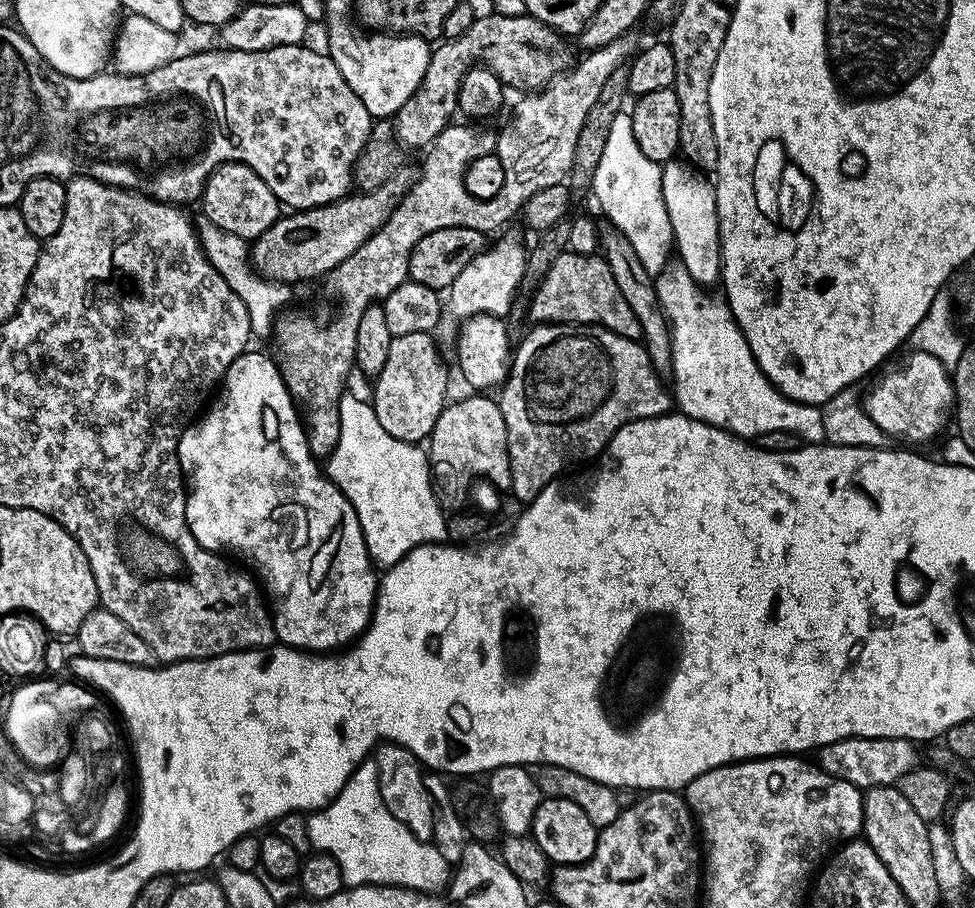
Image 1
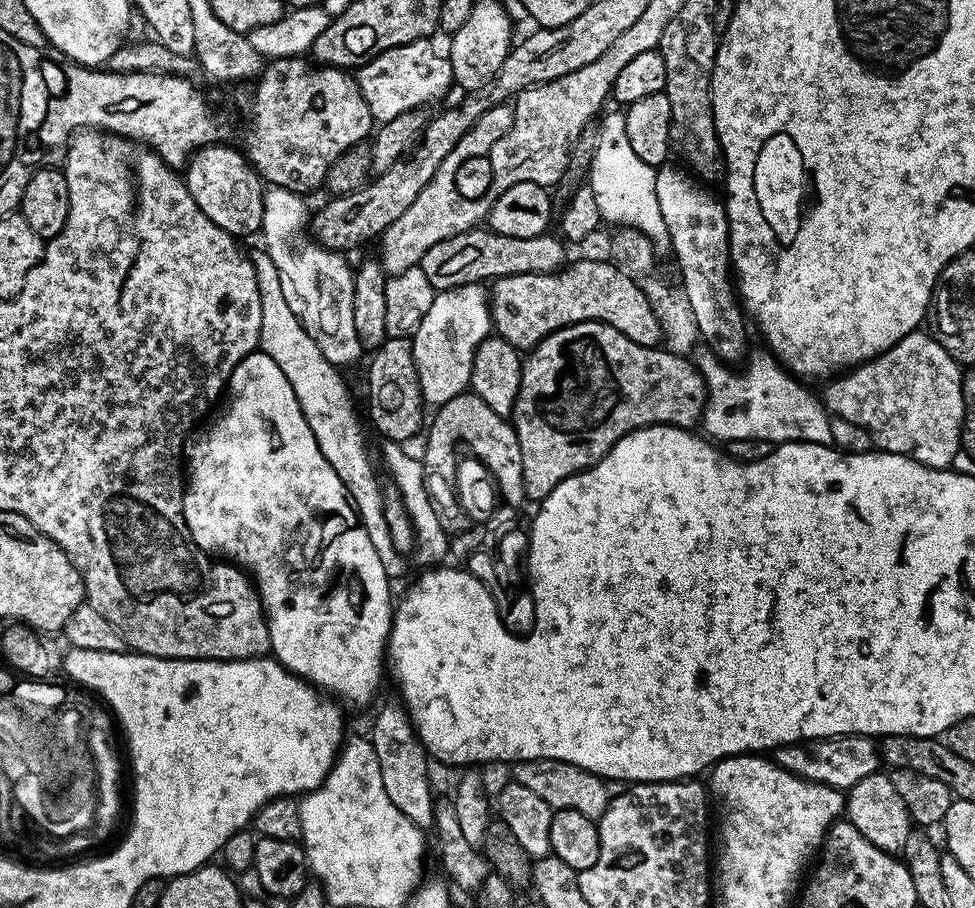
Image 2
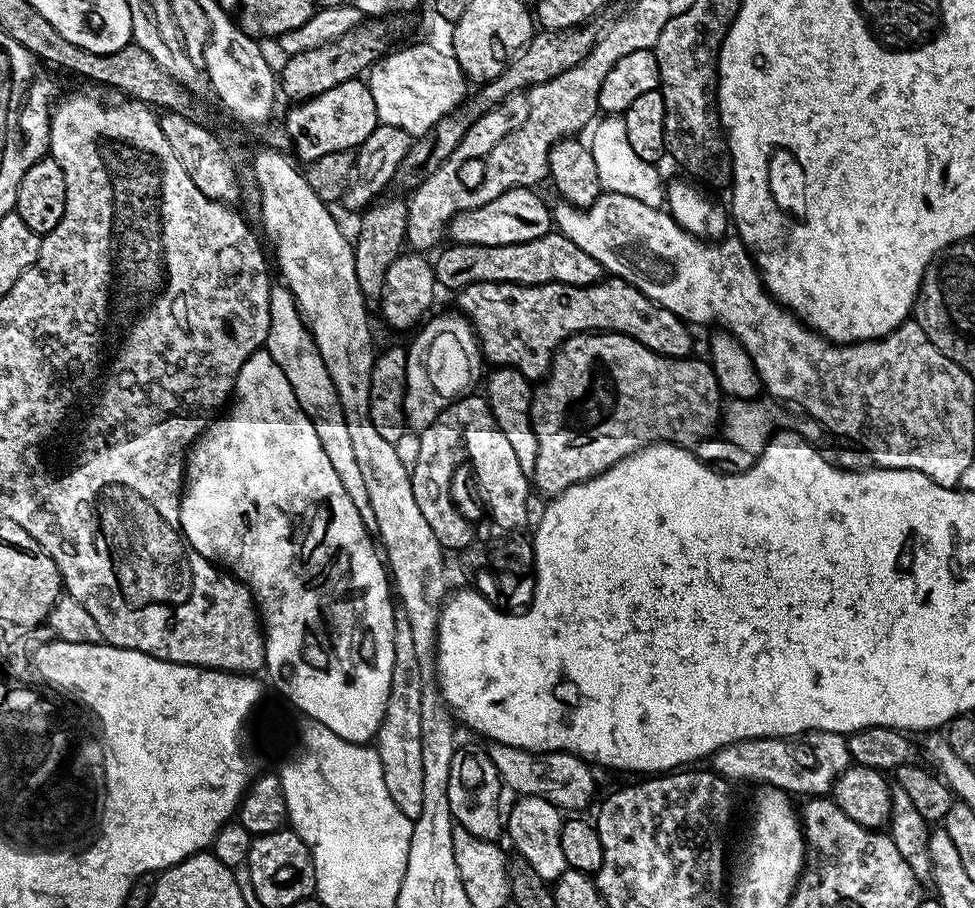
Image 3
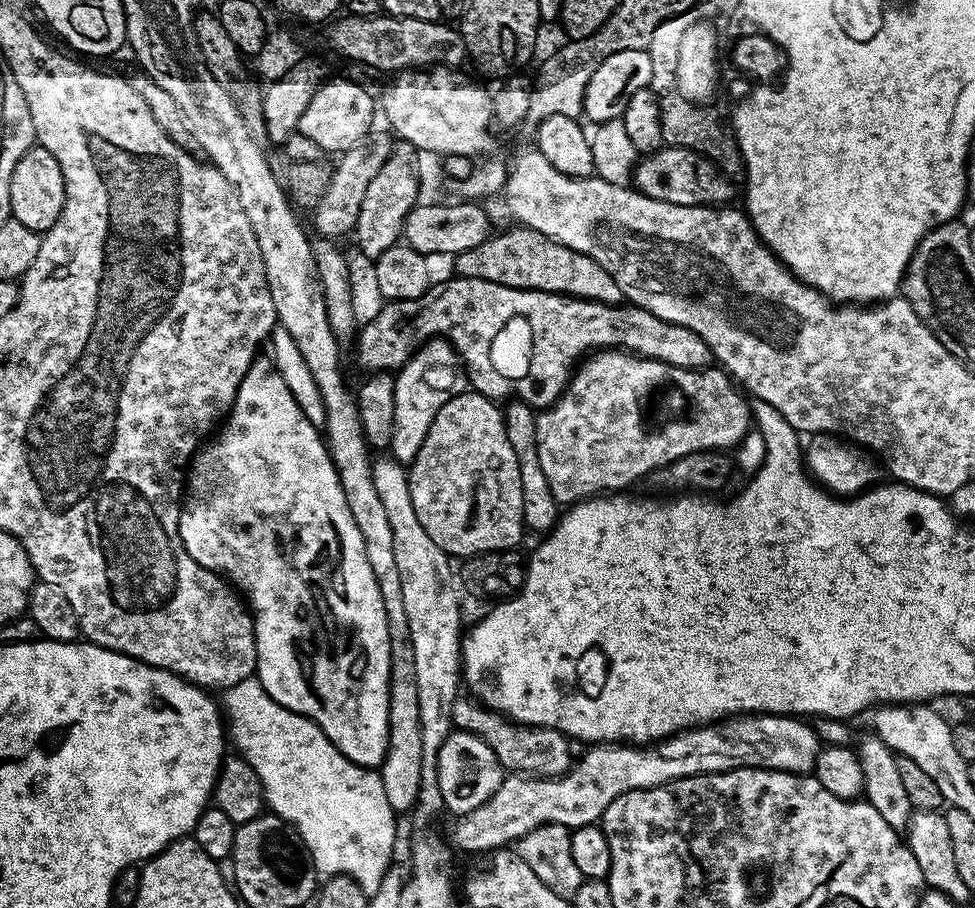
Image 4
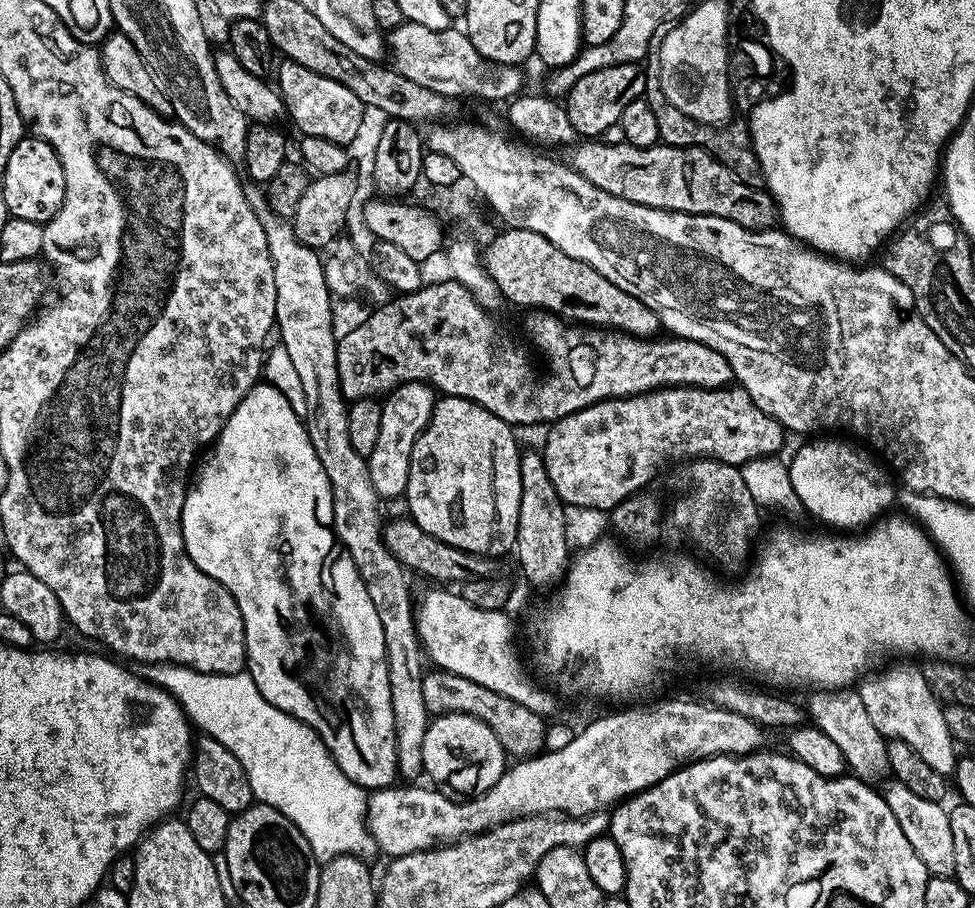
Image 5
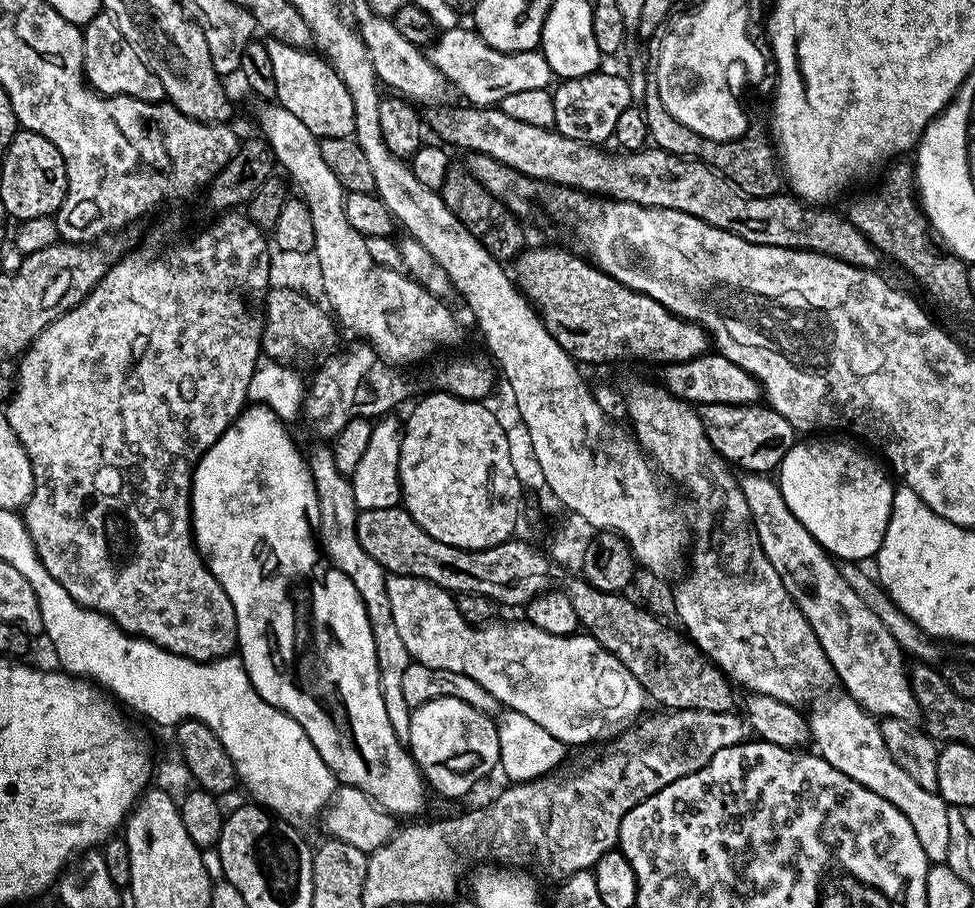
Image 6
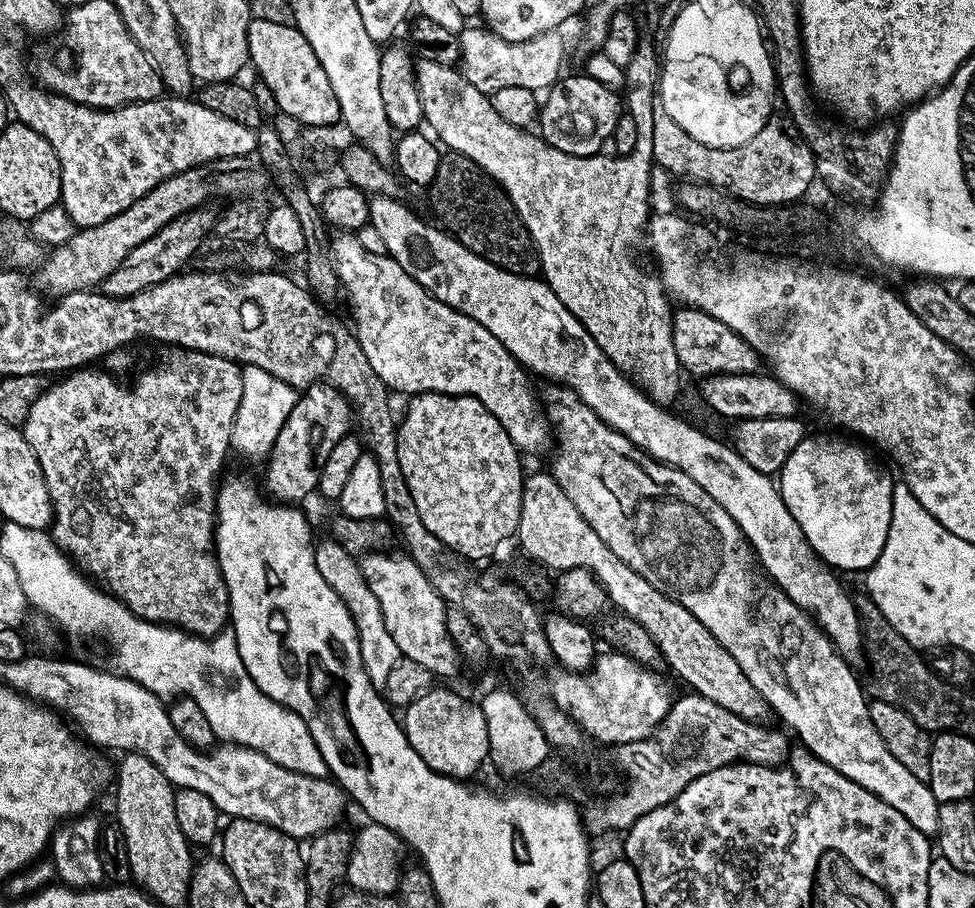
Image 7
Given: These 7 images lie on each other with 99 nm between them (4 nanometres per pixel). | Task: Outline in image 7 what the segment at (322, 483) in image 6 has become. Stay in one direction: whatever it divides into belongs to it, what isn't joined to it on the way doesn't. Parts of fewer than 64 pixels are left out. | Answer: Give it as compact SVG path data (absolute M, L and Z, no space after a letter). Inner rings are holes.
M324 538L321 544L319 541L315 545L315 550L314 562L318 566L318 574L326 578L330 590L334 590L338 598L342 598L346 610L350 610L354 618L364 673L370 678L374 687L384 690L388 685L390 670L398 666L402 657L398 650L398 642L394 642L394 638L390 638L390 630L386 630L386 618L382 618L382 606L378 606L378 598L374 598L374 590L366 586L366 578L362 574L358 560L348 554L338 542Z

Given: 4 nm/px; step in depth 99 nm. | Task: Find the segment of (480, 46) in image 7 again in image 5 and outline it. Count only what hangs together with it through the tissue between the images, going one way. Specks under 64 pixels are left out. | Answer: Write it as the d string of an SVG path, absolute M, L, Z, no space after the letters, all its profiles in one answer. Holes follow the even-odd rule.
M407 22L391 29L386 36L390 49L390 60L396 71L434 90L443 96L465 98L464 96L481 96L484 100L501 100L507 102L513 96L525 91L524 76L515 64L496 64L492 60L483 60L474 50L470 38L463 31L456 32L455 27L446 30L426 30L426 26Z

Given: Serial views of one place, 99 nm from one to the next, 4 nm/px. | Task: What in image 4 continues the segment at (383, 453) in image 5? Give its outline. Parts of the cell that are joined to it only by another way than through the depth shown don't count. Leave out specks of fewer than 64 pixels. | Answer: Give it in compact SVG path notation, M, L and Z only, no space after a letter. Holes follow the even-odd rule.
M433 338L420 345L415 354L405 362L404 367L395 373L395 377L394 436L390 455L398 463L408 466L418 450L422 450L422 442L426 442L430 422L434 422L438 410L442 410L442 406L446 406L450 398L469 391L470 385L467 375L458 371L456 349L449 340L443 338Z

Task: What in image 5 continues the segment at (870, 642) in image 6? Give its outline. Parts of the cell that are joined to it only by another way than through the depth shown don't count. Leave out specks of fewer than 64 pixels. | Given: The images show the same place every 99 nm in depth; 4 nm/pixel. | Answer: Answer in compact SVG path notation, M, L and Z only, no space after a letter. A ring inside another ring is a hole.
M896 664L885 672L874 672L858 684L862 703L874 726L888 740L906 742L910 750L922 754L923 760L934 766L938 774L951 777L956 770L957 745L953 741L952 731L946 726L944 708L936 701L927 678L912 664Z

